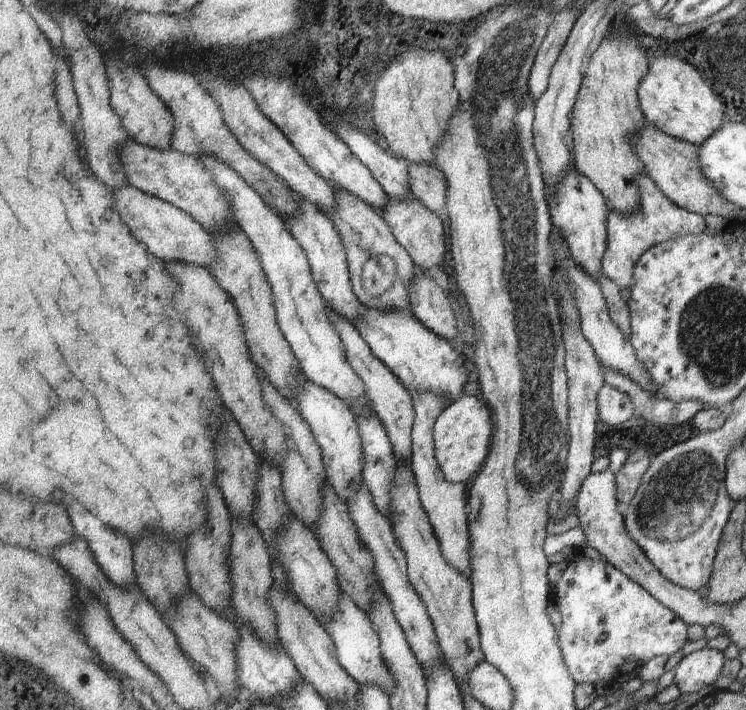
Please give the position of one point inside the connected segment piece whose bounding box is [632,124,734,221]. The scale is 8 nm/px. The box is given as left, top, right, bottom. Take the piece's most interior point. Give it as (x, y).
(674, 164)

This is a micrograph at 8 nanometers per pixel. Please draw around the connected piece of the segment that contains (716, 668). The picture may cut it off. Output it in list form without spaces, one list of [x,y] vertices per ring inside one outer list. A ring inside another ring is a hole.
[[[703,648],[689,653],[674,668],[673,682],[681,689],[683,694],[693,694],[713,684],[717,674],[721,672],[725,660],[721,651]]]

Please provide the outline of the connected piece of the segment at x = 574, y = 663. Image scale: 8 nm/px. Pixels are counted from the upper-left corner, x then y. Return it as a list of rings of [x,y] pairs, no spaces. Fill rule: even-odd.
[[[579,556],[567,566],[556,588],[554,604],[562,619],[561,627],[557,628],[558,639],[567,668],[579,684],[589,683],[594,686],[599,680],[604,680],[605,684],[609,684],[610,680],[615,682],[619,668],[625,662],[636,662],[640,666],[655,656],[671,656],[679,652],[688,640],[688,624],[675,611],[659,602],[655,595],[633,582],[605,558],[597,561]]]

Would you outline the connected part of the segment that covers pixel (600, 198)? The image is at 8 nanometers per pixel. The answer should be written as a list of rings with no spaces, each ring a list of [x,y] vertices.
[[[571,165],[565,178],[557,187],[547,189],[550,196],[551,216],[553,222],[565,234],[570,254],[577,260],[597,282],[604,283],[605,274],[602,265],[604,254],[608,249],[608,216],[610,210],[605,195],[591,182],[591,179]]]

